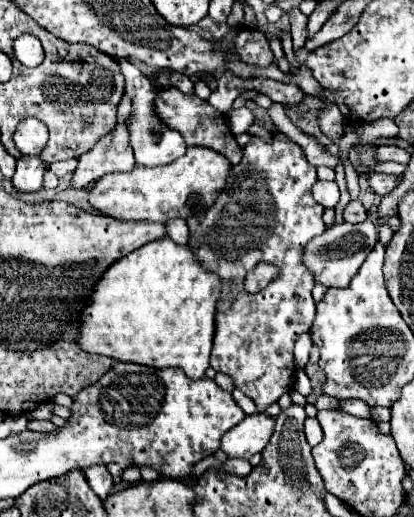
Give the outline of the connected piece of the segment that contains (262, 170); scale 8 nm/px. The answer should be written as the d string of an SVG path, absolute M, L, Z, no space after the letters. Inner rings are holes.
M251 138L251 142L245 146L245 156L243 156L243 160L237 164L237 166L233 166L233 170L231 170L231 176L227 178L227 186L225 186L225 194L223 196L219 196L219 200L215 200L215 204L203 214L203 218L201 220L187 220L187 226L189 226L189 232L191 232L191 236L189 236L189 246L191 248L195 248L195 252L197 252L197 256L201 258L201 262L203 264L207 264L207 268L211 268L213 272L217 272L219 276L223 276L223 300L219 302L219 318L217 318L217 330L215 330L215 348L213 348L213 352L211 352L211 368L215 368L217 372L223 372L223 374L227 374L227 376L231 376L233 378L233 382L235 382L235 388L239 388L239 390L243 390L255 404L257 404L257 408L259 408L259 412L263 412L269 404L273 404L273 402L277 402L279 400L279 396L281 394L285 394L285 392L291 392L293 390L293 378L295 378L295 364L293 364L293 344L295 344L295 340L297 340L297 336L299 334L303 334L303 332L309 332L309 328L311 328L311 322L313 322L313 318L315 318L315 302L313 302L313 298L311 298L311 288L313 288L313 284L315 284L315 280L313 280L313 274L311 274L311 270L305 266L305 262L303 262L303 252L305 252L305 246L307 246L307 242L309 240L313 240L315 236L319 236L319 234L323 234L325 230L327 230L327 226L323 224L323 206L321 204L315 204L315 200L313 200L313 196L311 196L311 188L313 188L313 184L317 182L317 174L315 174L315 168L313 166L309 166L307 164L307 158L305 158L305 152L301 150L301 146L297 146L295 142L285 142L285 140L273 140L273 142L263 142L261 138ZM259 262L265 262L265 264L275 264L275 268L279 270L279 276L275 278L275 280L271 280L269 282L269 286L267 288L263 288L261 292L257 292L257 294L249 294L247 290L245 290L245 286L243 286L243 280L245 280L245 276L259 264ZM231 280L235 280L237 282L237 294L233 296L231 292L229 292L229 282Z

